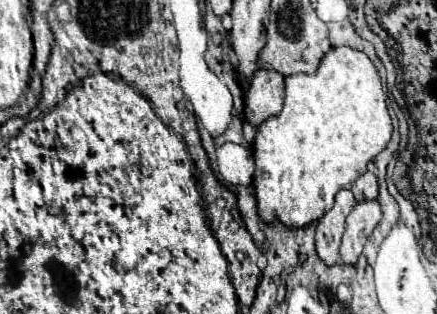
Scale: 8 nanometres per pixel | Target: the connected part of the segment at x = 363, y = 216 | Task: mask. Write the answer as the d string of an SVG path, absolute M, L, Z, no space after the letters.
M360 201L346 217L346 231L340 245L340 257L344 263L356 263L368 235L374 231L382 217L378 201Z

